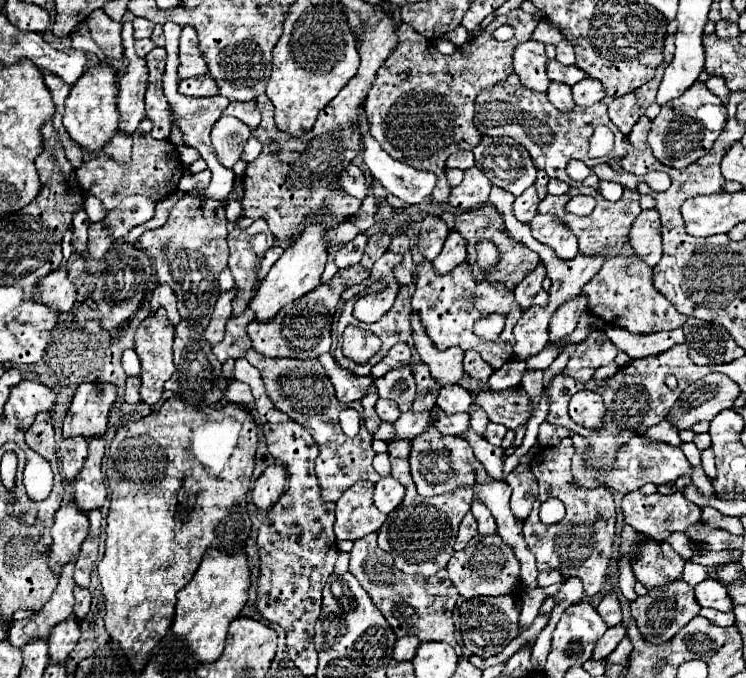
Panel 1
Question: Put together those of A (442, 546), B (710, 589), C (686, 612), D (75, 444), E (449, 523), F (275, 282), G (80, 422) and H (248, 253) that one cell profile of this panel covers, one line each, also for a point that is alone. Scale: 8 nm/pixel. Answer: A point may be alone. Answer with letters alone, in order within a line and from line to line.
A E
B
C
D
F
G
H

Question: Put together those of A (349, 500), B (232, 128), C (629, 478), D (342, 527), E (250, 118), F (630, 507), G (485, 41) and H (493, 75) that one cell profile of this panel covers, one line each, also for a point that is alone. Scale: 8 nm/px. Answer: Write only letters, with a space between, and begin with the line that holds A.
A D
B
C
E
F
G H

